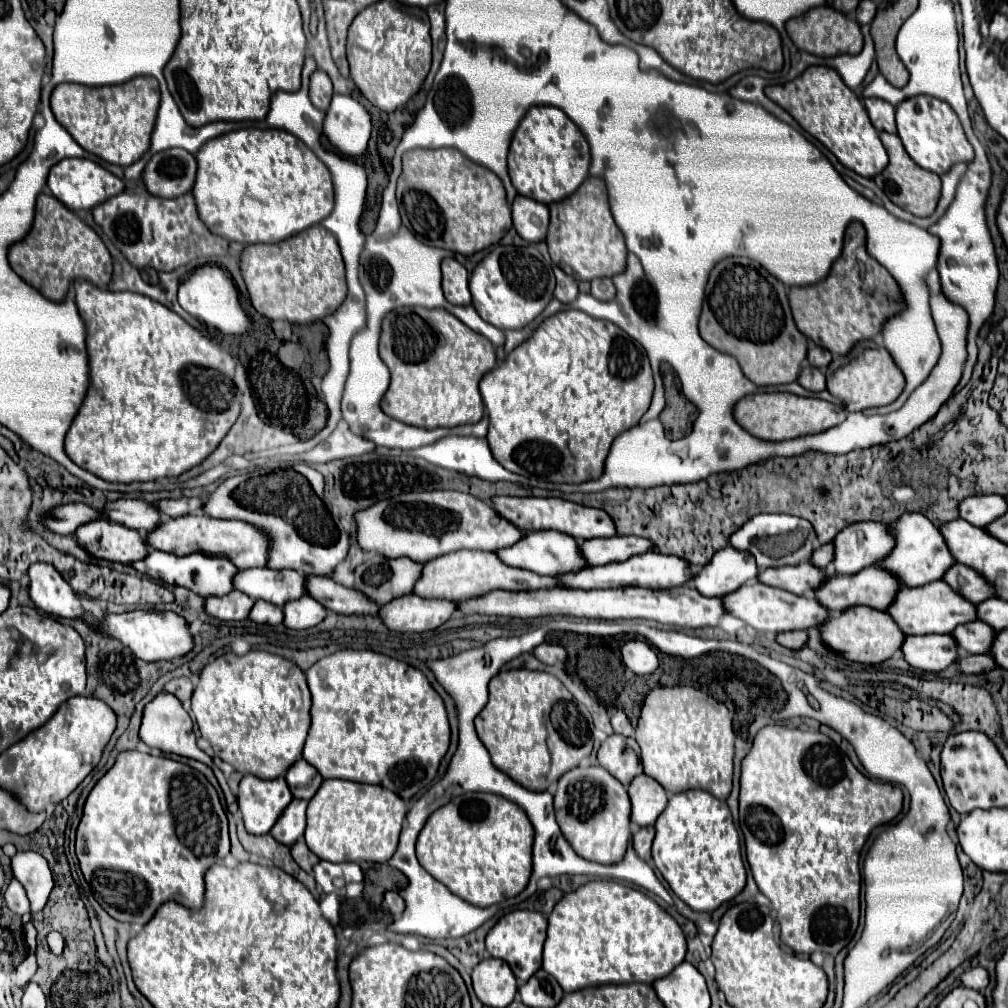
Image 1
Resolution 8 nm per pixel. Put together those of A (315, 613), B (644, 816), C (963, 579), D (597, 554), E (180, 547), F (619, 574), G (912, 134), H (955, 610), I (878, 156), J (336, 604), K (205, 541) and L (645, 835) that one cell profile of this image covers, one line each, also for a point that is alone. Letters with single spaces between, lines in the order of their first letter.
A
B
C
D
E K
F
G
H
I
J
L

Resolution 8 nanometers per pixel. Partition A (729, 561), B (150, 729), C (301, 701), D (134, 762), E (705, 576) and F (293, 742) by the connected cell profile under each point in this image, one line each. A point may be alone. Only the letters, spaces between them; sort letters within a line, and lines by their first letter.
A E
B
C F
D

